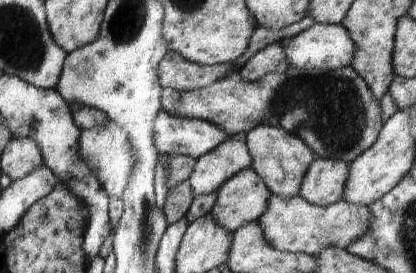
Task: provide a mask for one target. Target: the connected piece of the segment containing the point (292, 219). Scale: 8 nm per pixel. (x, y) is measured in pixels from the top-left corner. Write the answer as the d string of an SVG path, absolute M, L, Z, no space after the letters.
M271 195L268 208L258 222L265 231L270 246L290 253L306 253L317 257L326 246L347 249L353 245L358 238L369 232L373 218L373 212L369 207L346 202L343 198L333 205L324 207L309 203L300 195L292 200Z

